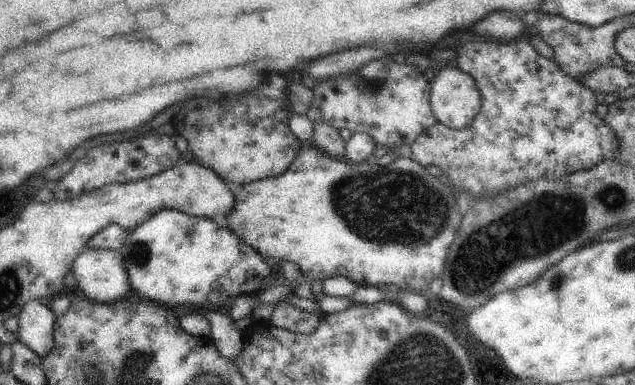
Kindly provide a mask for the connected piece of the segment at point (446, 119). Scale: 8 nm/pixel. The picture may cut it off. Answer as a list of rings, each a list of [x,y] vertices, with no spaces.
[[[443,69],[430,83],[429,104],[436,122],[451,130],[463,130],[477,117],[482,96],[471,75]]]

